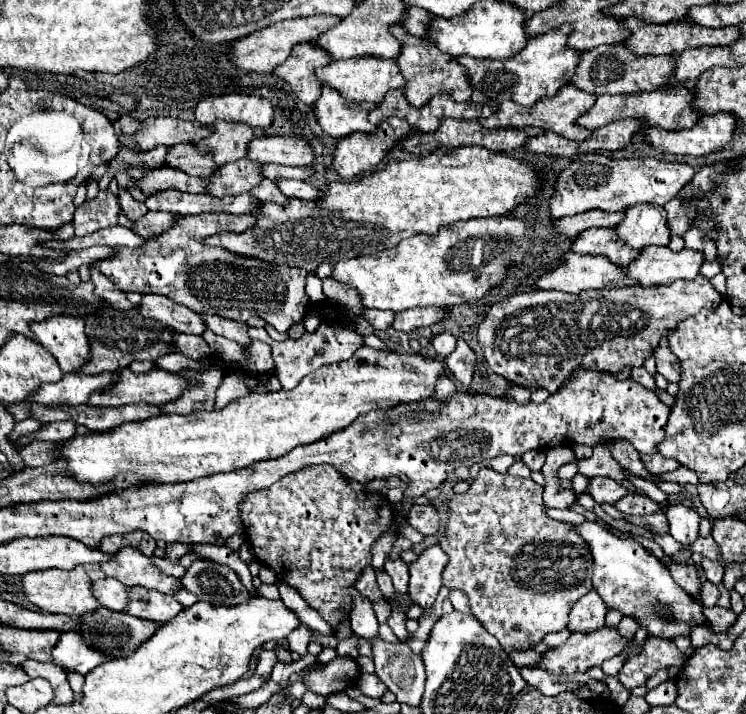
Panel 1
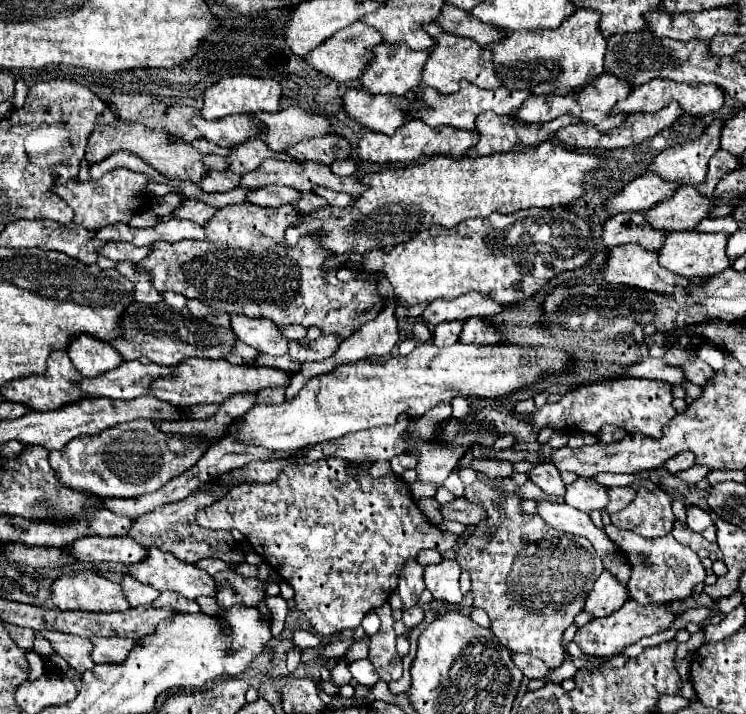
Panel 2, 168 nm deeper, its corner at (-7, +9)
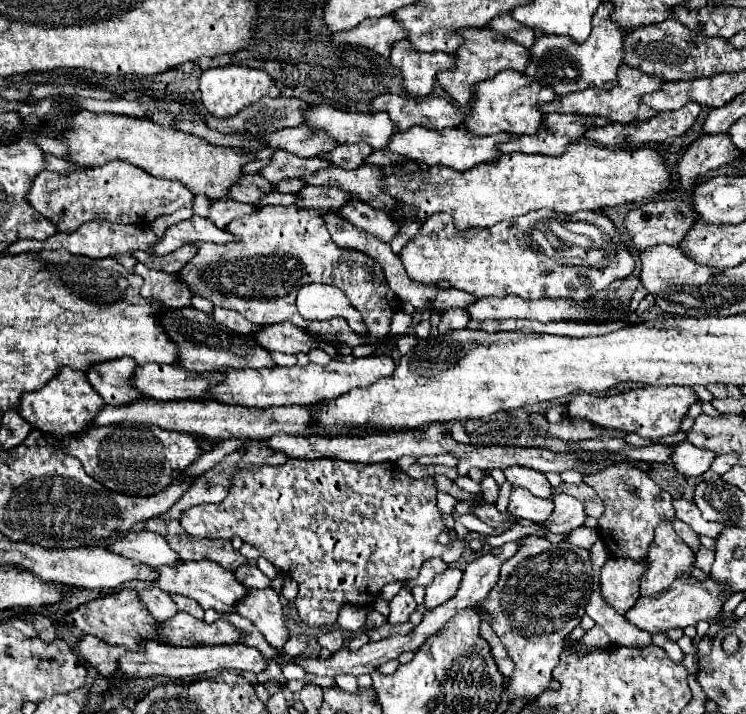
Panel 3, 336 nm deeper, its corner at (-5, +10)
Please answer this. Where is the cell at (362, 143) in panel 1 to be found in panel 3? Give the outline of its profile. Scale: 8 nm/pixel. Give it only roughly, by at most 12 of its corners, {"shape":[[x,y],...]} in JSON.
{"shape":[[465,129],[397,131],[387,151],[467,171],[499,157],[497,143]]}

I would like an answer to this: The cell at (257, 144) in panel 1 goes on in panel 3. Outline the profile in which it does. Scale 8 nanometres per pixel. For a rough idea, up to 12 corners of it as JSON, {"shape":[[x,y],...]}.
{"shape":[[361,141],[321,153],[335,167],[355,169],[373,149]]}

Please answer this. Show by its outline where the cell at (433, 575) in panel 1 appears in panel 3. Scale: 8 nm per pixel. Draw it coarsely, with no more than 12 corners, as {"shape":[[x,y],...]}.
{"shape":[[445,569],[427,585],[425,607],[433,609],[457,593],[461,569]]}

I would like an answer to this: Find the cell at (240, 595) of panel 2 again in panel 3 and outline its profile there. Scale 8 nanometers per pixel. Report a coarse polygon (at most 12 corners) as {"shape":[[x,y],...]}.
{"shape":[[273,587],[249,589],[235,613],[249,619],[273,647],[289,631]]}

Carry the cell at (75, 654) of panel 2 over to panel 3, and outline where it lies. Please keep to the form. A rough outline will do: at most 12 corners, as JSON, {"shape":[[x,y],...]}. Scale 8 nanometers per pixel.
{"shape":[[85,635],[76,645],[83,659],[101,675],[117,671],[125,647]]}

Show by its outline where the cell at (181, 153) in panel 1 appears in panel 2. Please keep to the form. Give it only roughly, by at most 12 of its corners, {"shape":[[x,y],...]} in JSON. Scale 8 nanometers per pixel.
{"shape":[[263,140],[229,150],[229,170],[247,174],[267,158],[291,162],[287,154],[273,152]]}

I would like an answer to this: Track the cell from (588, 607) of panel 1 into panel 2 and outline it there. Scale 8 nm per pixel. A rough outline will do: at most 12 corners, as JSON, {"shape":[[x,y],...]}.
{"shape":[[603,570],[585,602],[595,618],[613,614],[627,602],[627,586]]}

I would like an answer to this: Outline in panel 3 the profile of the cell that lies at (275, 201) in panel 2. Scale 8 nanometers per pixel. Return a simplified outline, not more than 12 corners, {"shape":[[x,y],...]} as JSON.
{"shape":[[303,187],[299,207],[337,209],[351,195],[337,187]]}

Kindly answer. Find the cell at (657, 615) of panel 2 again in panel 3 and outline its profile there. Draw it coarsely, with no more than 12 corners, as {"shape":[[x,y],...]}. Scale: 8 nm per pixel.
{"shape":[[681,577],[639,597],[625,619],[651,635],[713,619],[725,597],[711,577]]}

